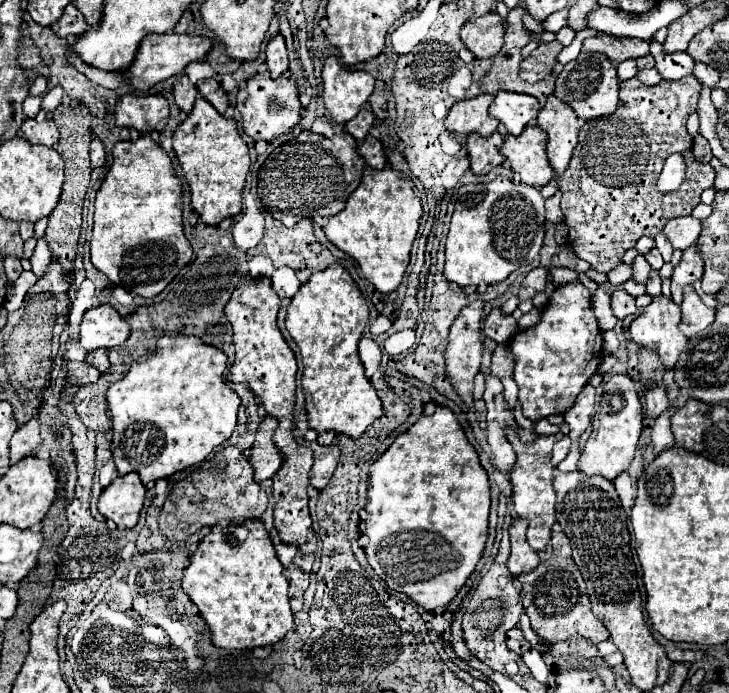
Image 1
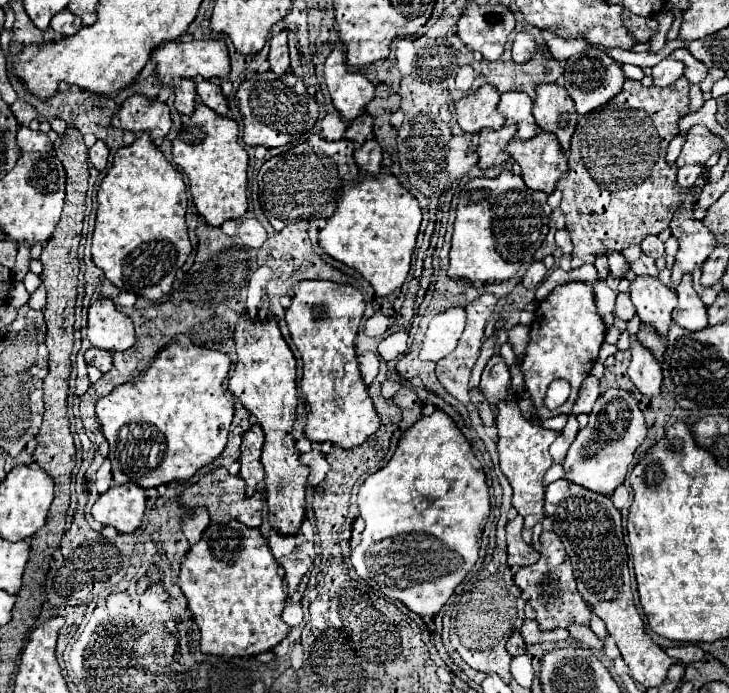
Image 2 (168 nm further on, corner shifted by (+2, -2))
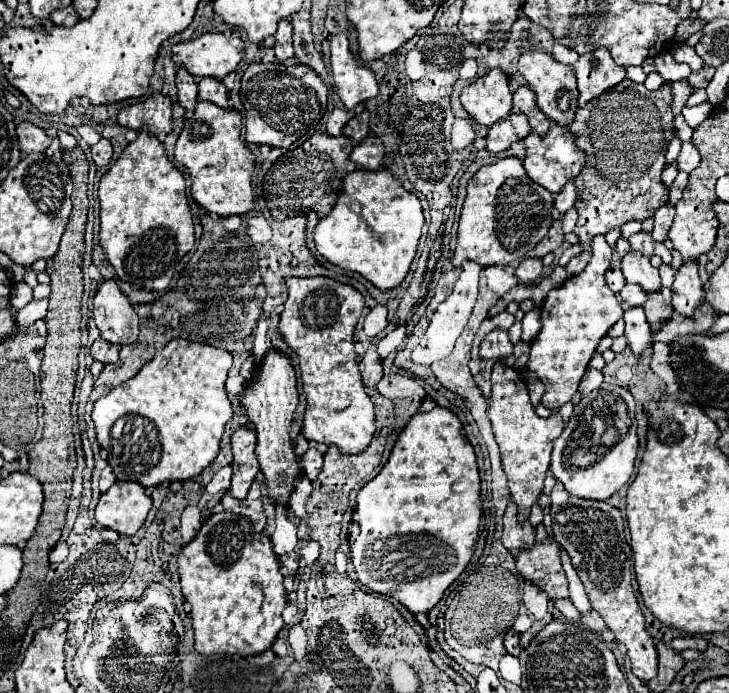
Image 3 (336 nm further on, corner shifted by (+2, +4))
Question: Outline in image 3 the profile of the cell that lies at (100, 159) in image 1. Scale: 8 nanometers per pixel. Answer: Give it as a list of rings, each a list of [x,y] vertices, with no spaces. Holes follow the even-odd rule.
[[[101,138],[95,146],[91,146],[91,152],[93,152],[93,162],[97,166],[105,166],[111,160],[111,154],[113,154],[111,142],[105,140],[105,138]]]

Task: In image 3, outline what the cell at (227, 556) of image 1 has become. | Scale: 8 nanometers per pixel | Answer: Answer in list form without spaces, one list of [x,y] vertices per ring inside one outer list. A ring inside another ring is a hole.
[[[229,512],[211,514],[203,522],[199,534],[179,552],[177,564],[179,564],[179,576],[181,576],[183,596],[185,596],[185,602],[191,606],[191,620],[193,620],[193,630],[195,630],[195,650],[199,654],[241,654],[241,656],[249,656],[249,654],[261,654],[261,652],[265,652],[273,644],[273,640],[277,638],[279,630],[283,628],[281,612],[287,606],[287,592],[285,592],[285,586],[283,586],[285,578],[279,572],[279,560],[277,560],[277,556],[275,556],[275,552],[271,548],[271,540],[263,532],[253,532],[253,528],[249,526],[249,522],[243,520],[241,516],[231,516]]]

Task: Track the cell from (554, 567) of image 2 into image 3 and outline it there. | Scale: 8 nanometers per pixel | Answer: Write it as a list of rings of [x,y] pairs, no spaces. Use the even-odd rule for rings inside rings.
[[[543,524],[535,528],[535,548],[519,552],[515,564],[521,576],[539,586],[549,600],[569,598],[567,576],[561,566],[561,546],[547,534]]]

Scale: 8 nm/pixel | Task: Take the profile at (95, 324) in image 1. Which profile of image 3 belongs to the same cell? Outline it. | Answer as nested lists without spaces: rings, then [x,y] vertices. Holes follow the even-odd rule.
[[[105,280],[93,298],[93,320],[101,338],[111,344],[133,344],[139,336],[139,322],[127,296],[113,280]]]

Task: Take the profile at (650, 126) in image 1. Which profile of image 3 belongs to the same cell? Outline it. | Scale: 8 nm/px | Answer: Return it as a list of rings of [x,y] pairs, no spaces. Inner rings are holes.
[[[625,78],[577,110],[569,132],[575,134],[577,146],[587,154],[587,162],[573,180],[577,188],[575,208],[579,212],[573,232],[579,236],[583,252],[567,264],[569,276],[579,274],[587,266],[593,236],[607,234],[611,228],[621,228],[631,220],[643,222],[669,200],[669,188],[661,182],[661,172],[669,140],[675,134],[671,100],[671,84],[649,92],[643,84]]]

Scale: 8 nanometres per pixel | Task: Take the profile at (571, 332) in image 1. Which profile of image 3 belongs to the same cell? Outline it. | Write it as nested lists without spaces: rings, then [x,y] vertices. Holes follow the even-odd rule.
[[[595,236],[591,246],[593,246],[593,256],[585,266],[585,270],[565,280],[563,286],[553,288],[545,298],[541,306],[541,330],[531,342],[527,368],[545,384],[545,394],[541,404],[549,410],[559,410],[563,404],[571,402],[593,352],[597,350],[599,340],[623,314],[623,308],[615,292],[605,282],[609,256],[613,250],[605,242],[605,236]]]

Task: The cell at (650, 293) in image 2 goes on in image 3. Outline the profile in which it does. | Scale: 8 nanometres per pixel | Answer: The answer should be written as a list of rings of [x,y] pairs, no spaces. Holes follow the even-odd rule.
[[[629,252],[623,262],[621,262],[621,270],[627,282],[631,284],[639,284],[643,290],[647,290],[647,294],[653,294],[655,290],[661,288],[661,278],[659,278],[659,270],[651,266],[647,256],[641,256],[639,252]]]

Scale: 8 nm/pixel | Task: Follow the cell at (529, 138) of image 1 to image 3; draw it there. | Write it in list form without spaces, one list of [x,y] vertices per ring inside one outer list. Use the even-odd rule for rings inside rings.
[[[555,130],[547,136],[529,134],[527,138],[523,138],[523,144],[527,150],[523,164],[529,178],[547,188],[549,192],[559,192],[569,180],[573,180],[581,172],[585,164],[585,154],[575,146],[575,136],[569,130]]]

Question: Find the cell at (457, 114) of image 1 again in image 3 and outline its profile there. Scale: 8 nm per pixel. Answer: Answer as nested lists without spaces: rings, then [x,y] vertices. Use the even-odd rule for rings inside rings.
[[[495,68],[465,86],[461,104],[479,126],[491,126],[507,118],[511,114],[511,90],[505,72]]]

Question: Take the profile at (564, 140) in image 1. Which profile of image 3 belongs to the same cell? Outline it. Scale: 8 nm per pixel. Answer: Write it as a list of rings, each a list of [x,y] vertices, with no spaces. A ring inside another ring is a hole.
[[[529,50],[529,52],[521,54],[521,58],[519,58],[519,72],[525,76],[525,80],[529,82],[529,88],[535,92],[535,100],[537,100],[539,110],[545,116],[549,116],[555,124],[569,126],[575,118],[575,112],[573,112],[573,84],[577,84],[577,82],[575,82],[573,68],[557,62],[547,52]]]

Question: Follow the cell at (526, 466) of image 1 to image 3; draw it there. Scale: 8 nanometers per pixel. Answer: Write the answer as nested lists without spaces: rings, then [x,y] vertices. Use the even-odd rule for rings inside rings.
[[[495,364],[491,382],[493,382],[493,392],[489,398],[487,414],[493,424],[495,440],[501,448],[503,470],[509,480],[509,490],[511,490],[513,502],[519,508],[519,522],[523,522],[529,518],[531,506],[541,496],[543,480],[549,470],[553,442],[557,440],[557,436],[561,436],[565,424],[563,424],[559,412],[553,412],[553,416],[549,416],[549,418],[539,418],[535,414],[535,408],[529,402],[527,386],[517,370],[513,370],[505,364]]]

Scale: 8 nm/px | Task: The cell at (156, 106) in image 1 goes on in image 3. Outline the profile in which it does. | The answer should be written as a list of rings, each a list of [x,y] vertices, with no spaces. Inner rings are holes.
[[[155,92],[139,104],[131,104],[131,106],[121,108],[117,120],[121,126],[131,128],[131,130],[141,130],[145,126],[145,128],[149,128],[149,132],[153,136],[157,136],[161,132],[169,134],[173,130],[171,98]]]

